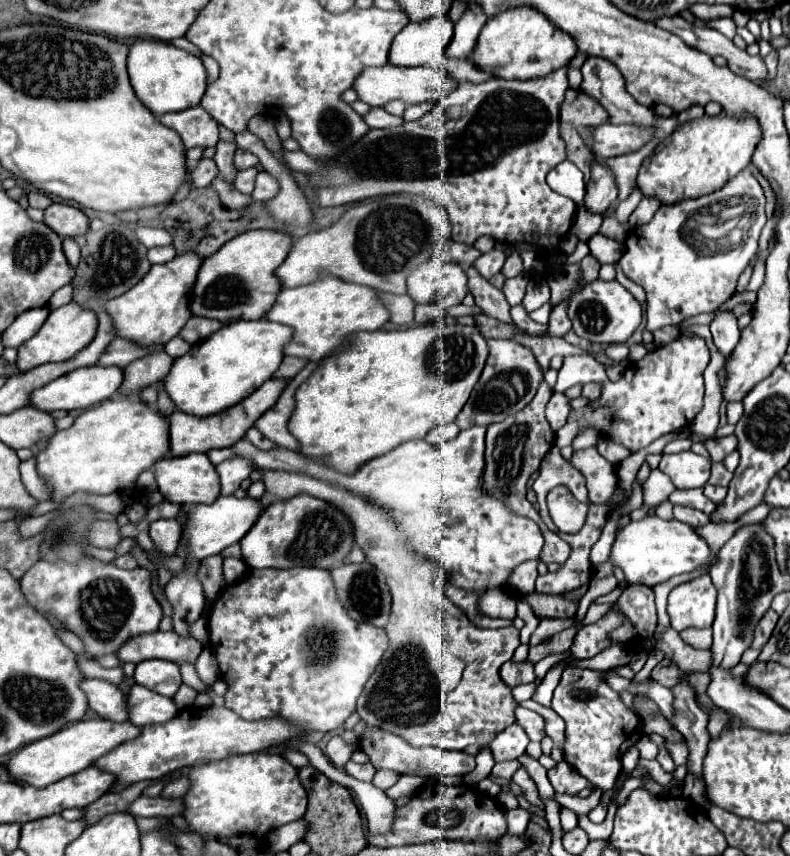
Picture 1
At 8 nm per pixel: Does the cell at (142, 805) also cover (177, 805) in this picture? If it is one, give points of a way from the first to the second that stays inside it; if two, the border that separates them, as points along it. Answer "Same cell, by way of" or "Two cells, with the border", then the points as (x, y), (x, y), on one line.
Same cell, by way of (147, 810)

